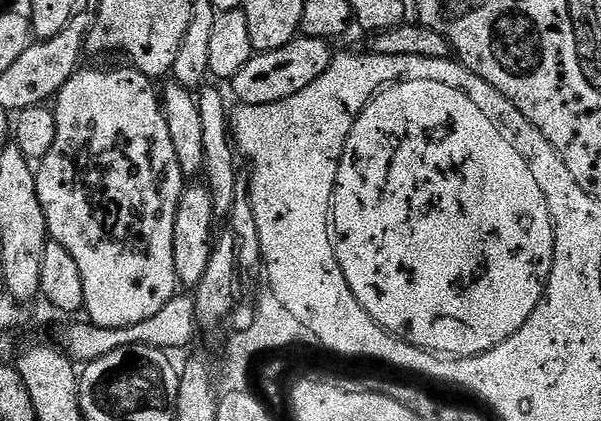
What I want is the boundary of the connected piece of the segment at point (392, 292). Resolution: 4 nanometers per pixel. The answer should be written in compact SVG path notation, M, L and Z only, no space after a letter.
M437 81L394 83L378 91L363 109L347 137L345 152L341 154L341 164L335 177L331 234L339 269L343 269L343 277L347 277L351 293L355 293L355 301L367 309L378 327L398 339L404 339L412 347L421 347L438 357L482 355L503 345L507 337L519 333L527 317L535 313L539 301L545 297L545 286L549 283L553 264L551 213L547 209L543 189L539 189L531 169L527 169L527 161L523 161L523 157L519 157L519 153L515 153L515 149L503 141L499 129L487 121L487 116L465 93L439 85Z

